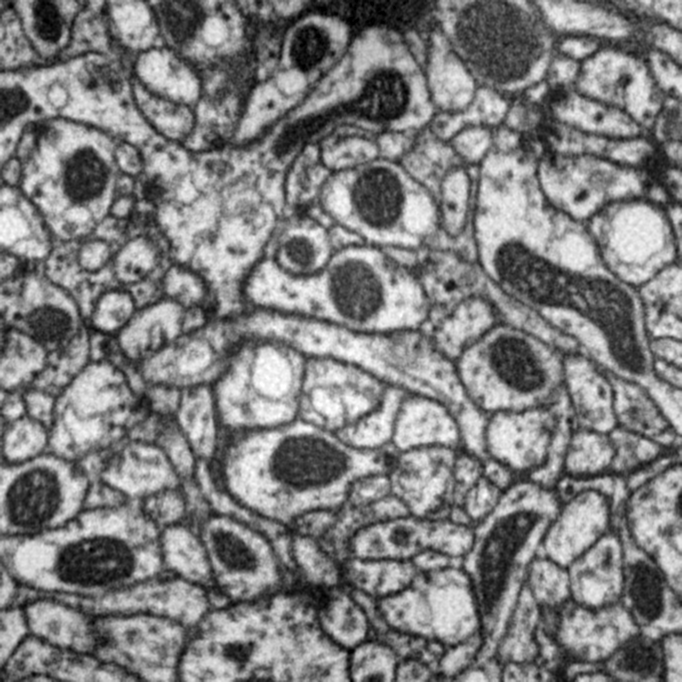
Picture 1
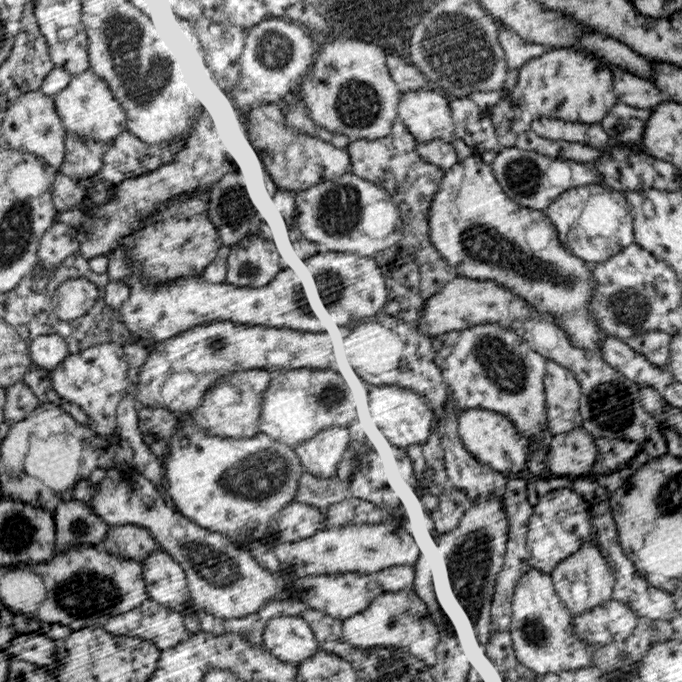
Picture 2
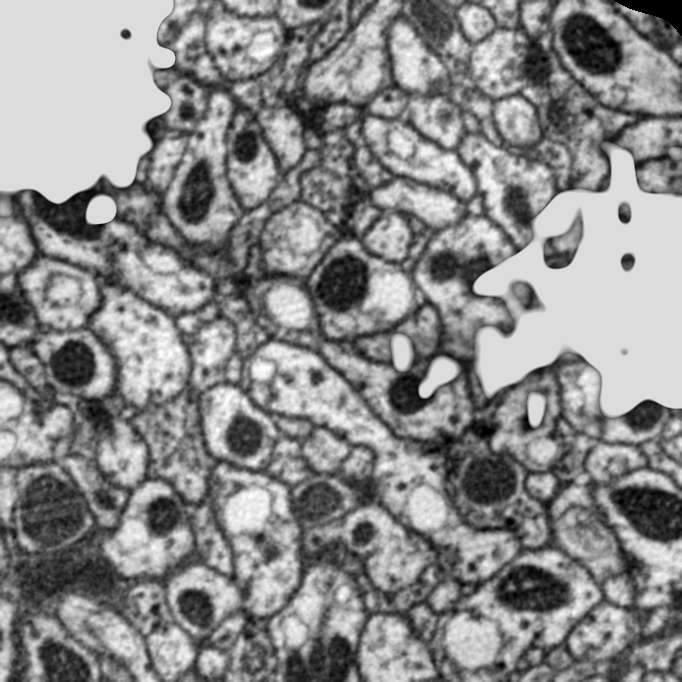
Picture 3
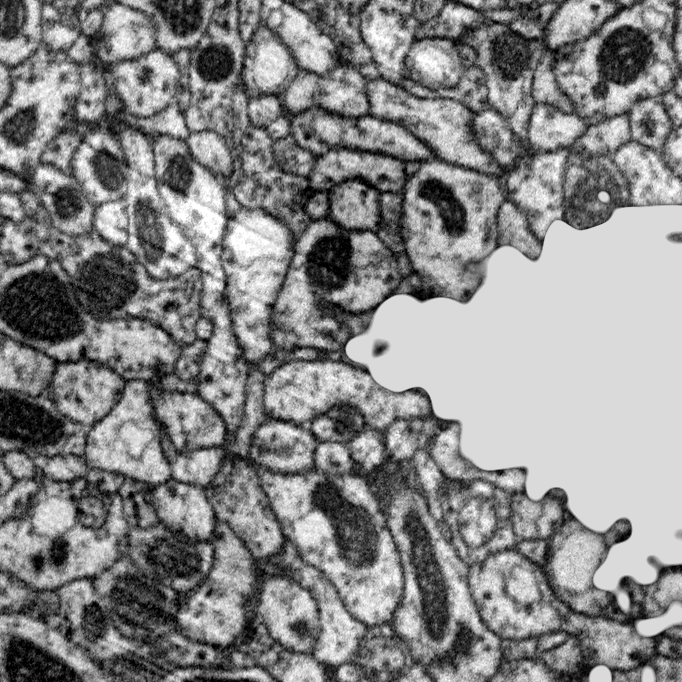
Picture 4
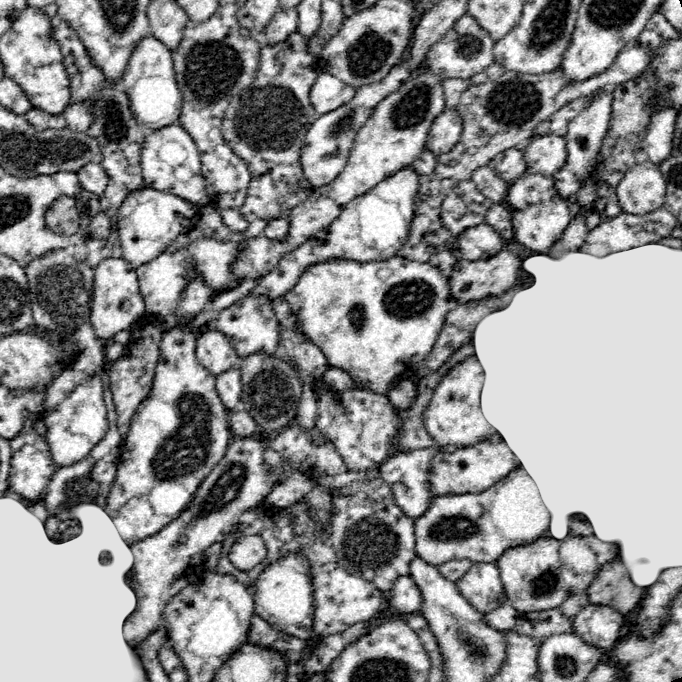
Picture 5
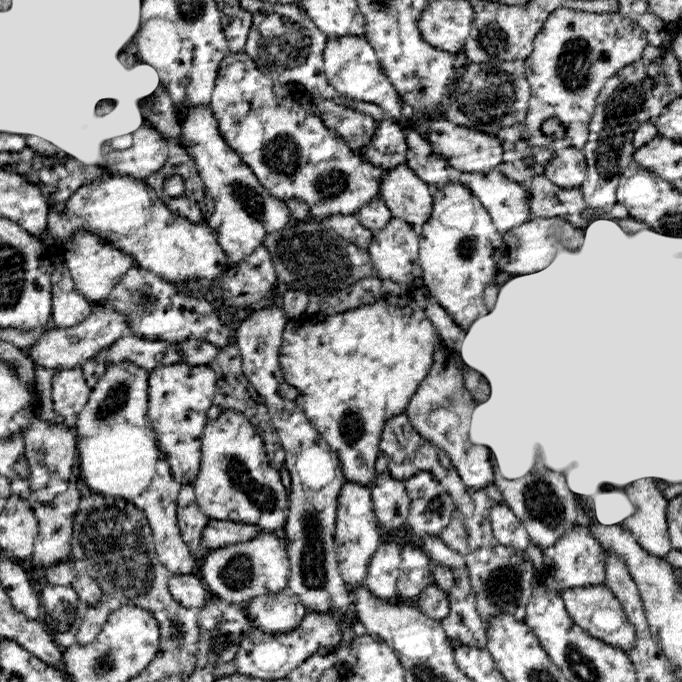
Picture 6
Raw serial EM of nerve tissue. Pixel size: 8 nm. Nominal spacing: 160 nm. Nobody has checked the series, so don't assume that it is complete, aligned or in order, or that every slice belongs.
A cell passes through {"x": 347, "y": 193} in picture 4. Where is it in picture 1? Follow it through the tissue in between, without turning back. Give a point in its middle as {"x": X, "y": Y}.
{"x": 375, "y": 431}

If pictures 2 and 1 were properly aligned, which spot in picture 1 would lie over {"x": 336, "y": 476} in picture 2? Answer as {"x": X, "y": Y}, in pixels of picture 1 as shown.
{"x": 373, "y": 474}

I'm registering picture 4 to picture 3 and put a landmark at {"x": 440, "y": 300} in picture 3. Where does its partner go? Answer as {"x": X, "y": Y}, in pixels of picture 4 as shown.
{"x": 417, "y": 256}

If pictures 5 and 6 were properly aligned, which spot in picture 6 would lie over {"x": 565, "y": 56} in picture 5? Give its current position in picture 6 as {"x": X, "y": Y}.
{"x": 532, "y": 649}

